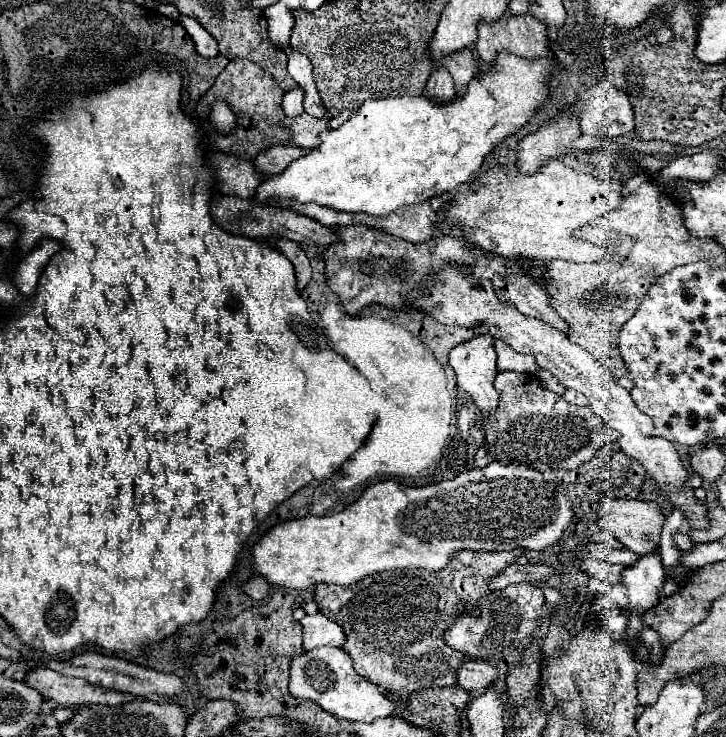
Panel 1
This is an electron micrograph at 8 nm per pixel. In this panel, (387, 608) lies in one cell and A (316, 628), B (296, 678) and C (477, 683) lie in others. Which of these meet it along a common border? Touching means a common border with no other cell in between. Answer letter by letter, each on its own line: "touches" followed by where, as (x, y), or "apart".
A: touches (336, 625)
B: touches (357, 671)
C: touches (457, 671)

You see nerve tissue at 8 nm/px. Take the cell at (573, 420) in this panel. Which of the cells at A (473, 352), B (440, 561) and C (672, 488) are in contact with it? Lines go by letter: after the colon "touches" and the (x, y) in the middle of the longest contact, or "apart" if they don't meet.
A: touches (498, 393)
B: touches (520, 463)
C: touches (612, 427)

